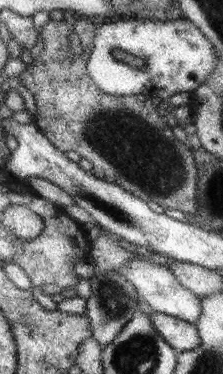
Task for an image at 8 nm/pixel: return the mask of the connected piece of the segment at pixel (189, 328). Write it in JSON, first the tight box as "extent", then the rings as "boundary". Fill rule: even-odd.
{"extent":[151,312,201,353],"boundary":[[[151,312],[151,323],[155,325],[157,333],[170,344],[177,353],[197,348],[201,337],[196,325],[189,321],[181,320],[166,314]]]}

